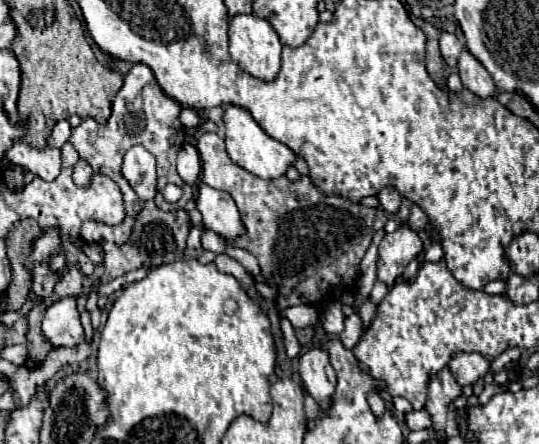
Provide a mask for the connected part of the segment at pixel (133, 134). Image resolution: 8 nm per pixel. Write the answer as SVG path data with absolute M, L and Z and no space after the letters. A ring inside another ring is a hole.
M135 64L129 74L125 76L125 82L121 86L121 90L117 92L115 100L113 100L113 110L111 110L111 116L105 124L97 124L93 118L85 118L77 128L71 130L71 144L73 148L79 152L79 158L85 160L93 172L99 172L99 174L105 174L109 176L111 180L115 180L123 192L123 200L125 200L125 210L127 210L127 216L123 220L123 224L119 226L103 226L95 220L87 220L81 224L81 238L85 242L119 242L125 244L131 236L131 228L137 220L137 214L141 212L143 204L141 200L137 198L137 194L133 192L133 188L129 186L129 182L123 178L121 174L121 164L123 164L123 156L125 152L131 148L131 146L145 146L156 159L157 170L157 196L155 196L155 204L159 210L179 210L183 208L191 198L193 198L193 188L187 186L177 170L175 170L175 160L177 160L177 152L179 152L179 146L175 142L183 142L183 130L181 130L181 124L177 120L181 112L181 106L177 100L169 98L157 84L153 72L145 66L145 64ZM167 184L177 184L181 186L183 190L183 196L179 202L171 204L163 198L163 188ZM117 228L119 228L119 238L117 238Z

